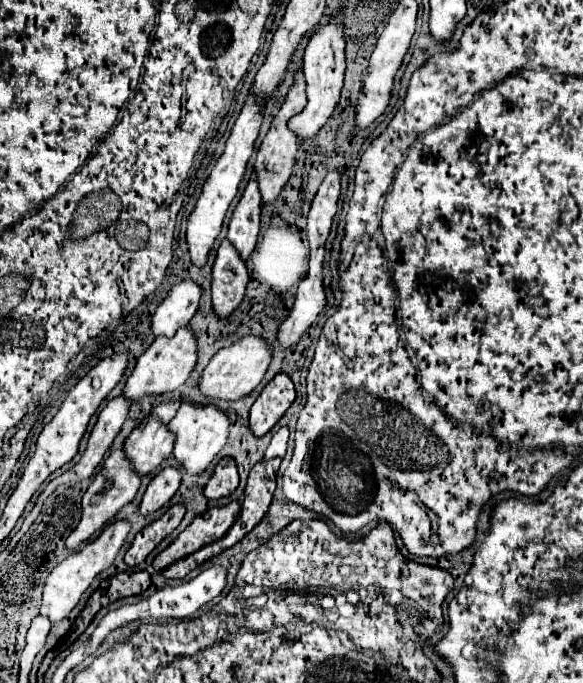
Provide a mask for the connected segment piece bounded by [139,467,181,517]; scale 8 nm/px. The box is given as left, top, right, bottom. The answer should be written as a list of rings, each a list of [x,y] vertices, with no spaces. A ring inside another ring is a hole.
[[[163,469],[159,471],[147,485],[147,491],[143,495],[143,501],[139,505],[139,513],[143,517],[153,515],[157,509],[161,509],[179,489],[181,485],[181,475],[175,469]]]

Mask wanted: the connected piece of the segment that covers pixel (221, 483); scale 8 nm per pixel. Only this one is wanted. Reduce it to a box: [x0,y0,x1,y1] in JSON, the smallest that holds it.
[205,457,239,499]

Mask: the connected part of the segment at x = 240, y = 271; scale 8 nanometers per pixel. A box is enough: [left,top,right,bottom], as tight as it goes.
[213,239,247,319]

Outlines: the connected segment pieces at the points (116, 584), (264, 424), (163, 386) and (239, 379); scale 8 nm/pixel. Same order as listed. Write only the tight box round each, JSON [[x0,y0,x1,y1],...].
[[107,571,151,601],[251,373,295,437],[123,327,197,401],[197,337,271,401]]

